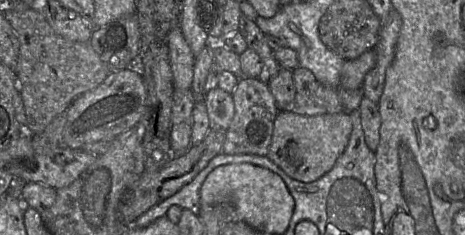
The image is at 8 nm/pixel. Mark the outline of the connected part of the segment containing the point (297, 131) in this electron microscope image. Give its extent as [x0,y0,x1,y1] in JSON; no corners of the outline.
[266,111,352,183]

